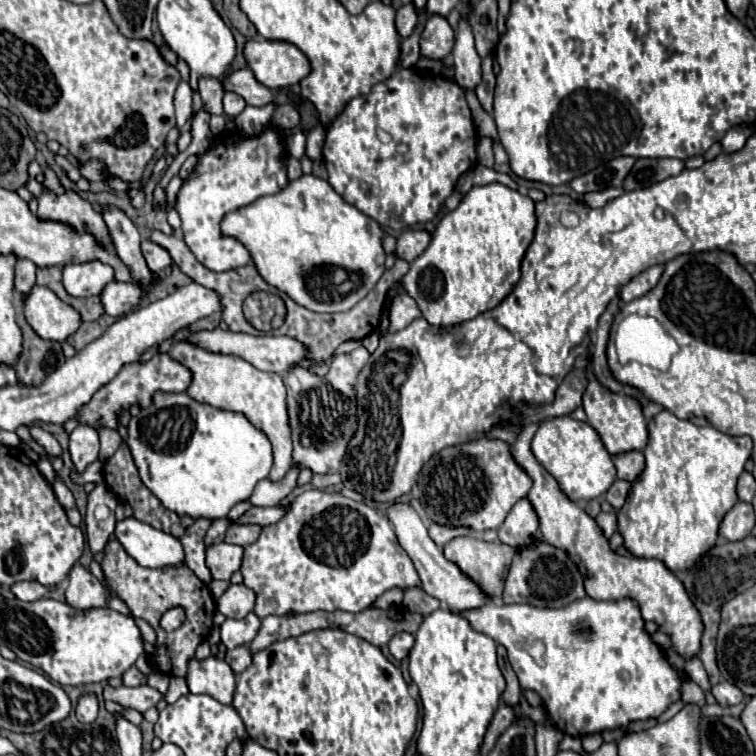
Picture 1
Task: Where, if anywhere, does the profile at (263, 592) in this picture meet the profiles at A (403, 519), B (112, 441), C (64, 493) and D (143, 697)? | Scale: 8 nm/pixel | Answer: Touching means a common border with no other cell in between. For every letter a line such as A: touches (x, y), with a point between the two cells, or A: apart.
A: touches (403, 549)
B: apart
C: apart
D: apart

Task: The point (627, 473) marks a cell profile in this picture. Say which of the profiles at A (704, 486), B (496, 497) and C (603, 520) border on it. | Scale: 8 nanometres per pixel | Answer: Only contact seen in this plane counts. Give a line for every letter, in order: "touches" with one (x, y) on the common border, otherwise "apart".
A: touches (643, 467)
B: apart
C: apart

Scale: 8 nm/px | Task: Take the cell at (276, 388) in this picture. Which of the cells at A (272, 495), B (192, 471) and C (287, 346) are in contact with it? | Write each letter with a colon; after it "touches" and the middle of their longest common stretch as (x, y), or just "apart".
A: touches (283, 477)
B: touches (245, 418)
C: touches (231, 354)

